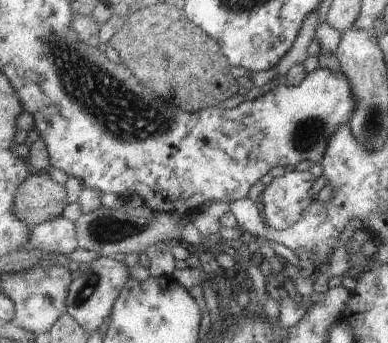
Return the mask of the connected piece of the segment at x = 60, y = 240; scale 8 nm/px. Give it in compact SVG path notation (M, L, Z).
M62 216L33 227L27 245L27 249L66 256L78 247L77 225Z

